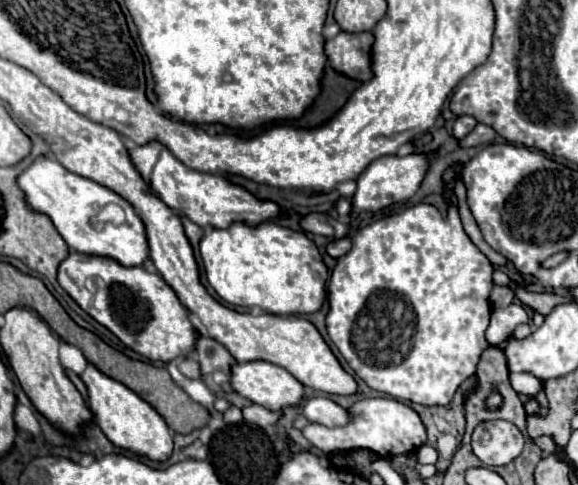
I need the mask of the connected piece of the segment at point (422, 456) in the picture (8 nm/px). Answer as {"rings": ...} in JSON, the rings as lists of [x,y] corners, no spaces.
{"rings":[[[424,444],[424,446],[418,448],[418,460],[424,462],[424,464],[434,464],[438,460],[438,452],[432,446]]]}

